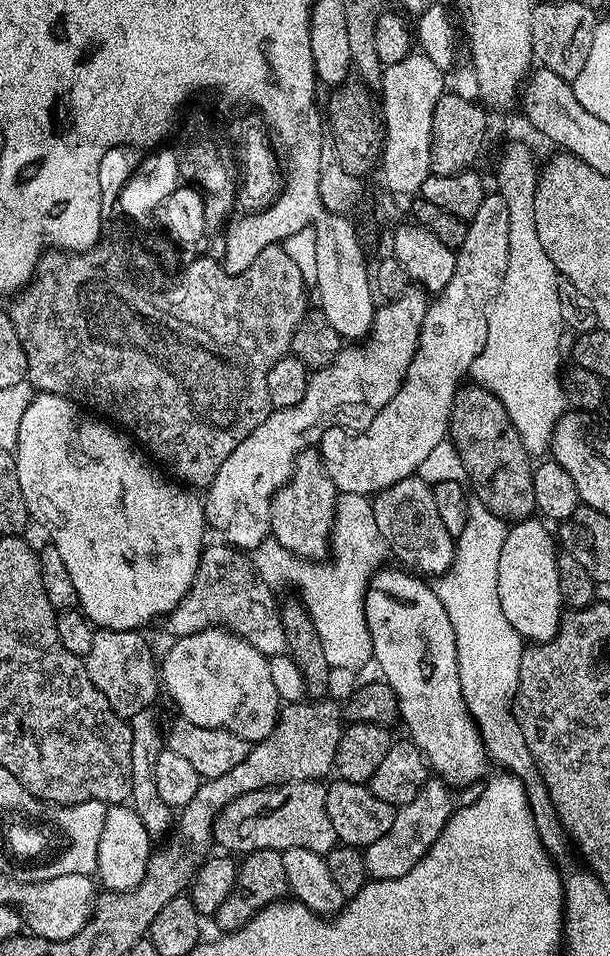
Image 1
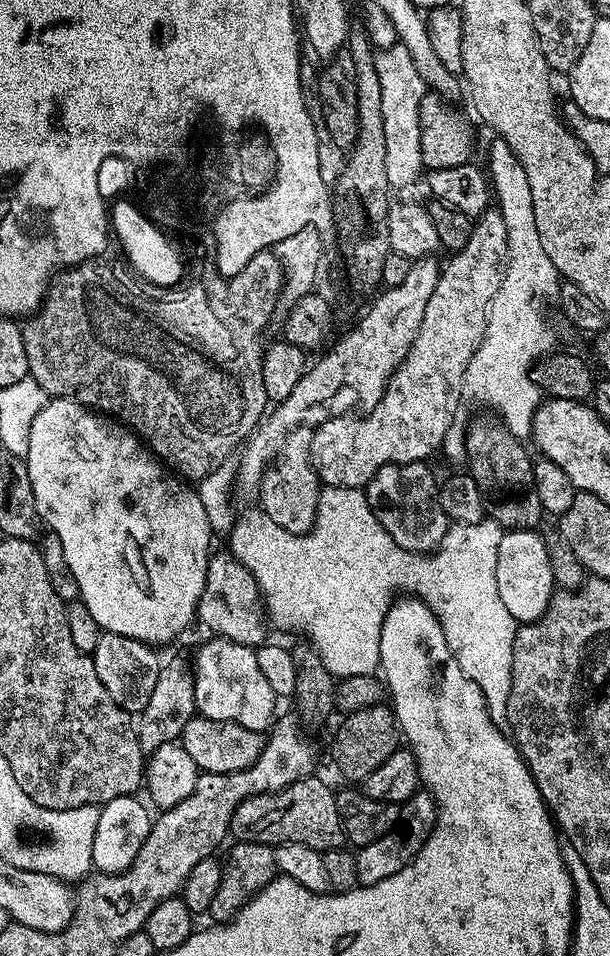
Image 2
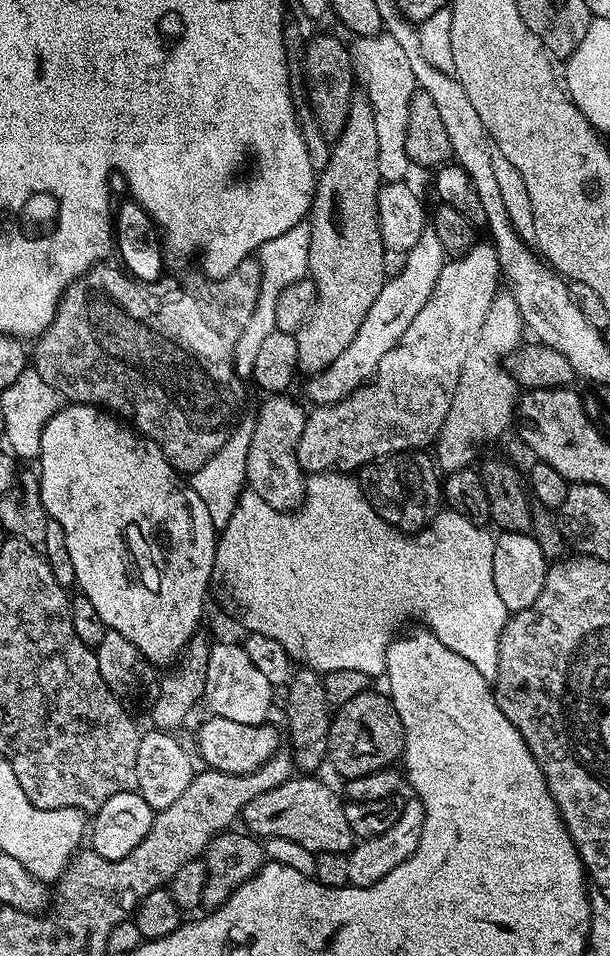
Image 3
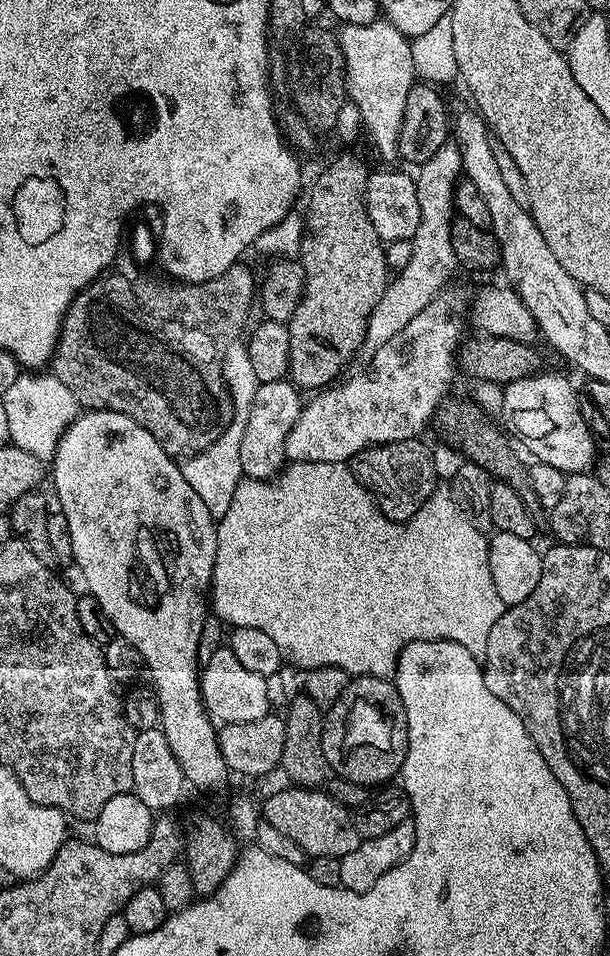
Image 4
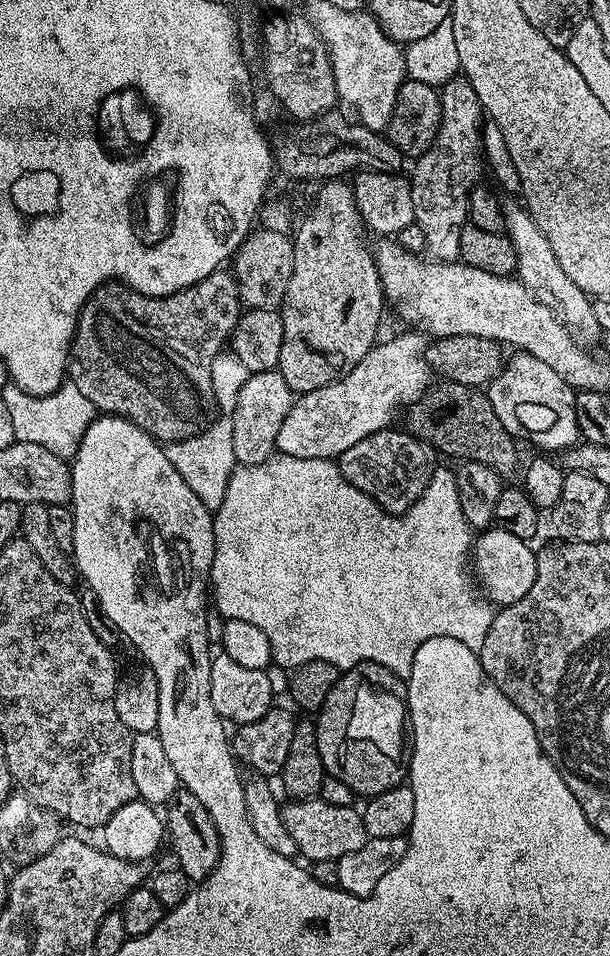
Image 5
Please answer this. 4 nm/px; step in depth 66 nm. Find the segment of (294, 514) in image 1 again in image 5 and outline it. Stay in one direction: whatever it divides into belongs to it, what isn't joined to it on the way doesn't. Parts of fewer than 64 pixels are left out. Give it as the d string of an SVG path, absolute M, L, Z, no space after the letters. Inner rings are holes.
M278 370L254 372L249 375L237 398L237 408L232 413L234 420L234 450L236 463L261 464L276 452L278 429L282 426L286 414L290 414L294 403L294 394L286 386L286 378Z

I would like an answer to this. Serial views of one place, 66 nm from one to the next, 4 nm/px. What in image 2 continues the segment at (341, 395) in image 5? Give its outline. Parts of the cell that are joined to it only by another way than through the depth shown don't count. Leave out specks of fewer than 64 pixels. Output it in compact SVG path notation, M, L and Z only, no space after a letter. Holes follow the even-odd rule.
M495 206L488 207L482 215L475 217L468 230L468 241L462 250L451 253L447 257L448 265L440 269L438 286L434 294L430 294L430 302L426 302L426 314L422 314L422 326L418 326L414 342L406 354L403 364L397 368L382 398L372 409L359 420L359 415L349 414L335 416L326 422L315 425L312 433L312 466L316 475L330 488L363 489L378 474L378 470L387 464L409 464L415 460L427 461L444 447L446 430L456 423L456 411L460 408L460 400L464 396L464 375L470 358L474 358L474 350L482 342L486 334L486 318L488 307L502 286L504 268L508 265L508 243L506 242L506 222L502 222L502 214Z

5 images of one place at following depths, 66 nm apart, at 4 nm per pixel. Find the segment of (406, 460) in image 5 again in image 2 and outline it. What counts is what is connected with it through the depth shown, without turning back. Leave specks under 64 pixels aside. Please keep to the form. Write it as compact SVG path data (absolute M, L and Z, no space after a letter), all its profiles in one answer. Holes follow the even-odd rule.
M422 460L409 464L387 464L366 485L368 505L382 530L386 530L386 534L390 534L402 550L425 554L439 546L450 527L448 516L440 505L438 476L428 466Z

